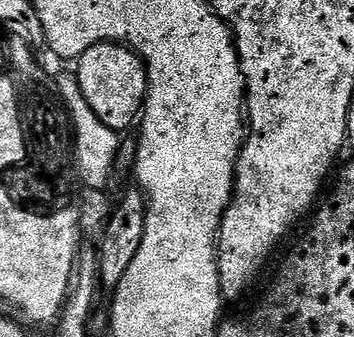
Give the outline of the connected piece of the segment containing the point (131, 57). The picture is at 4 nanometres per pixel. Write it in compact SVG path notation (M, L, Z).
M99 42L86 51L75 66L74 73L80 82L82 96L86 96L86 104L94 108L98 120L102 120L106 128L128 132L124 130L137 125L144 109L144 100L148 97L148 67L136 51L118 42Z

